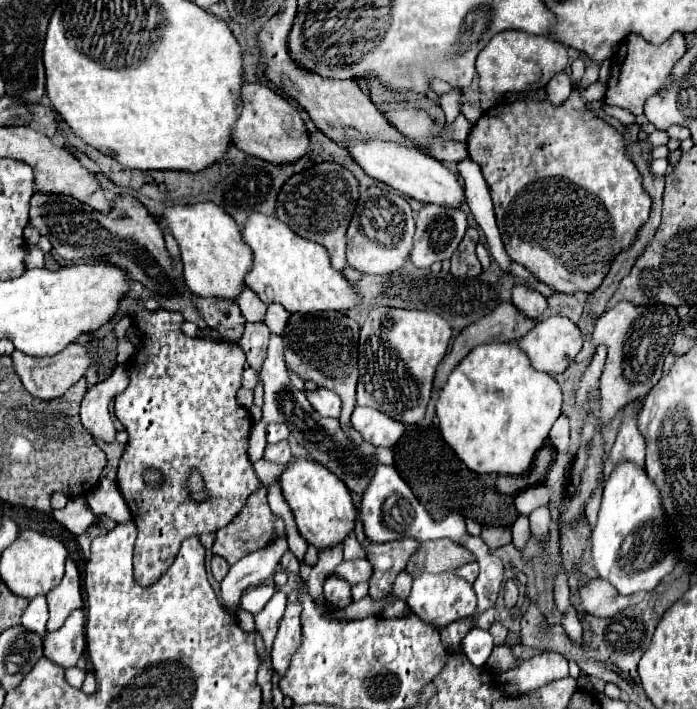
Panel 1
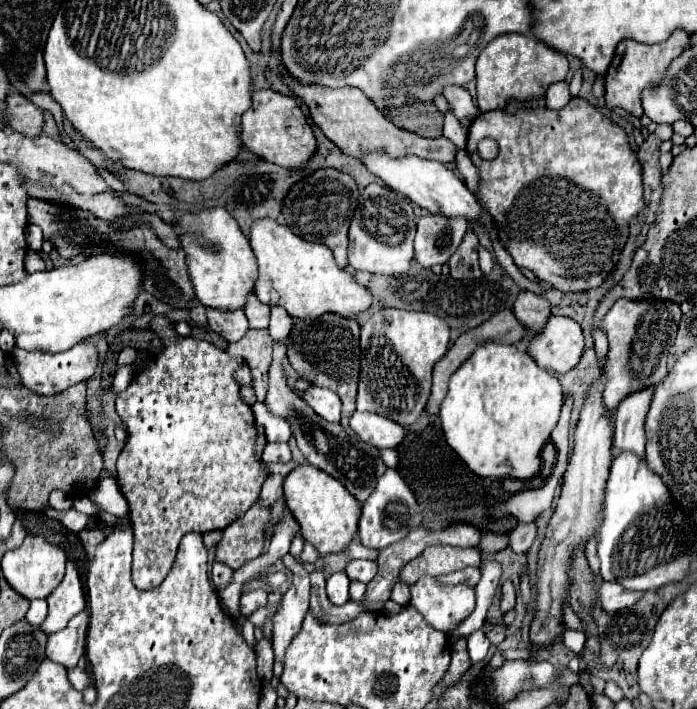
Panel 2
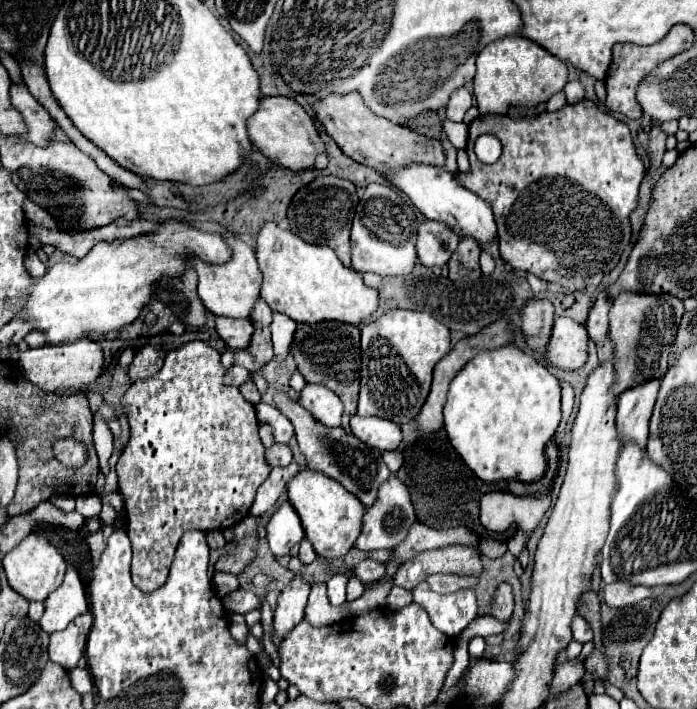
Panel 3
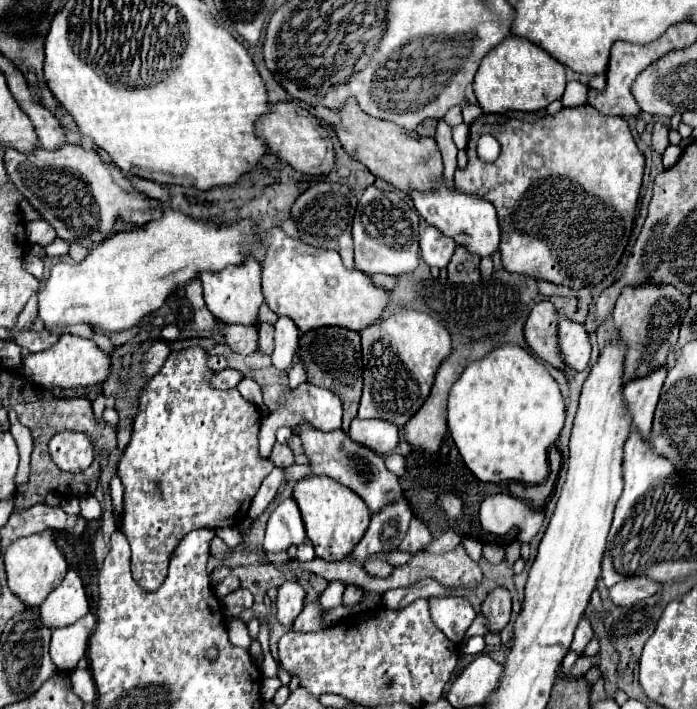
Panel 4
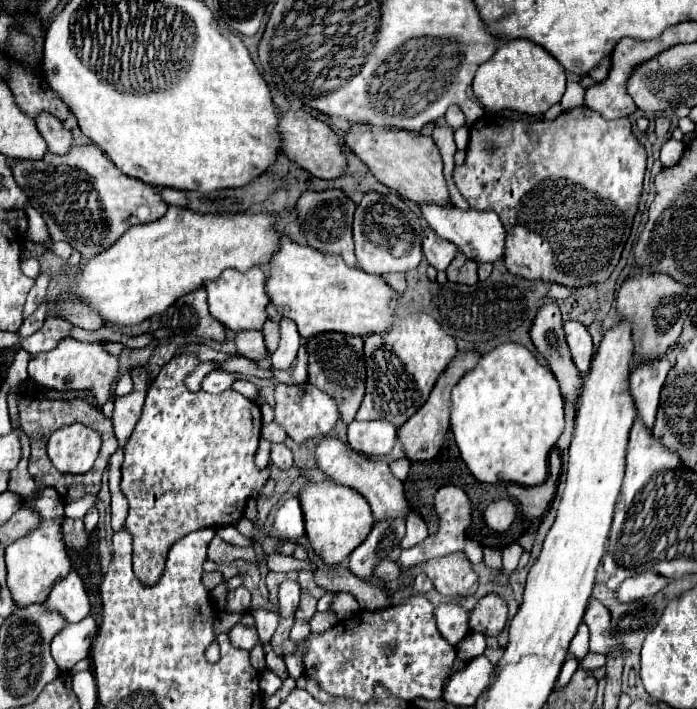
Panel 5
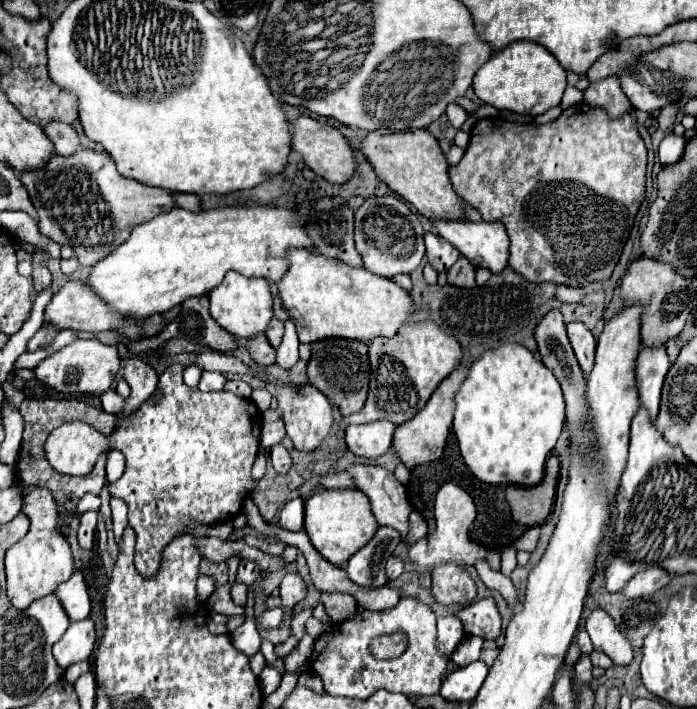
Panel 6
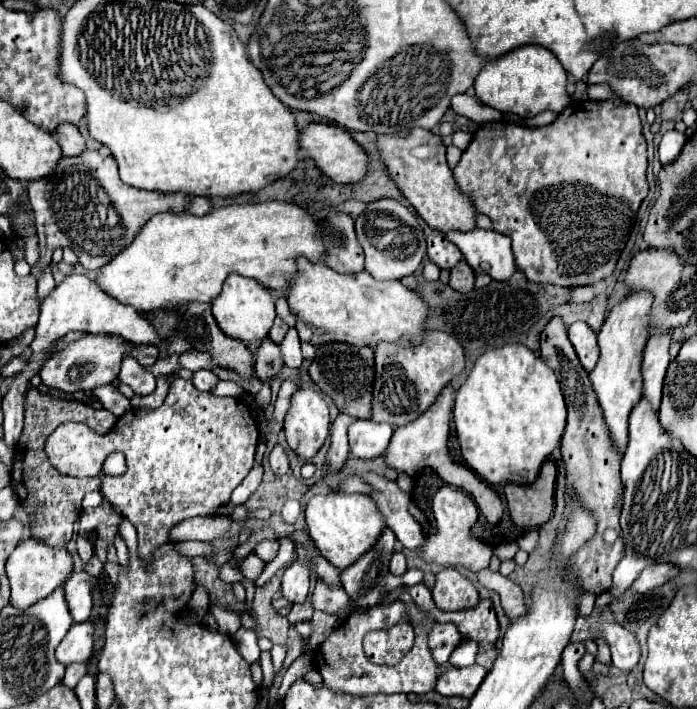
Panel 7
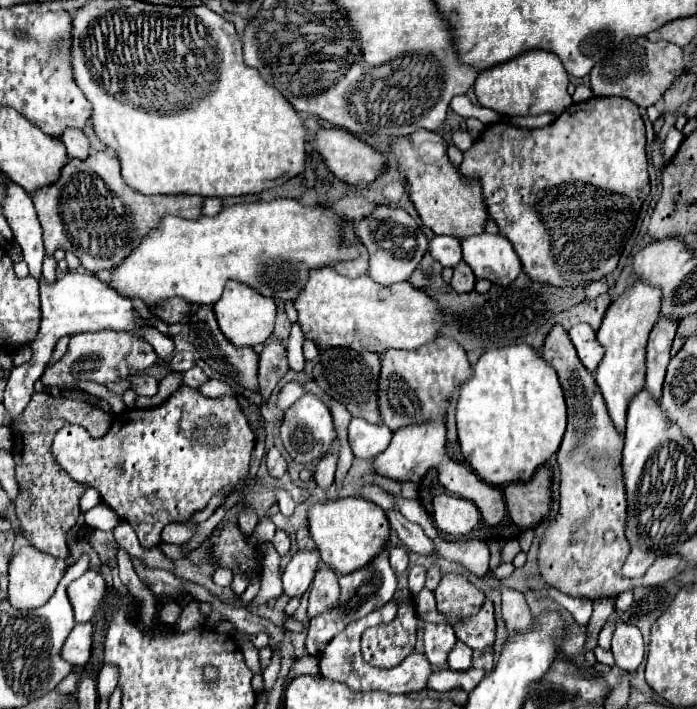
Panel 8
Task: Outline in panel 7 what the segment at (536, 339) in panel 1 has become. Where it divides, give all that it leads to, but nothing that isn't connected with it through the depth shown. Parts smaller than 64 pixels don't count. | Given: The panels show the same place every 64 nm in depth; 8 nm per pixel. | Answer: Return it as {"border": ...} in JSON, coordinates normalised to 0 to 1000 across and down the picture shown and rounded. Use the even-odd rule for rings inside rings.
{"border":[[[824,454],[815,460],[815,474],[821,488],[826,491],[826,499],[832,505],[832,513],[841,525],[846,525],[855,516],[858,508],[858,488],[855,488],[855,471],[844,463],[838,454]]]}

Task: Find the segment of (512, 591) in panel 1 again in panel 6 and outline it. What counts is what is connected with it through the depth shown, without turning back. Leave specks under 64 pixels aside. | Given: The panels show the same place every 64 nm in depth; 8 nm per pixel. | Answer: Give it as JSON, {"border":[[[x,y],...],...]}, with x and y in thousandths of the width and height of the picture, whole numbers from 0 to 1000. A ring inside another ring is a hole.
{"border":[[[709,843],[677,849],[671,858],[660,860],[657,869],[666,874],[669,894],[689,897],[694,903],[712,903],[720,891],[720,869]]]}

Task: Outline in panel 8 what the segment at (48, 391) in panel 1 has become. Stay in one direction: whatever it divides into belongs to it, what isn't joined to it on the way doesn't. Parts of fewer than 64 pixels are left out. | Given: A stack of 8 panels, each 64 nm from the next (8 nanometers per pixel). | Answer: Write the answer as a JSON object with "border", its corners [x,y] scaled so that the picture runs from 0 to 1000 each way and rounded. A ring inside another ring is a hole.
{"border":[[[143,465],[143,468],[121,468],[106,471],[98,488],[98,496],[66,519],[60,528],[60,539],[66,544],[80,547],[106,547],[112,539],[141,539],[155,542],[172,533],[184,533],[184,528],[204,525],[224,513],[221,491],[212,488],[212,482],[204,482],[201,477],[184,471],[184,468],[161,468],[161,465]]]}

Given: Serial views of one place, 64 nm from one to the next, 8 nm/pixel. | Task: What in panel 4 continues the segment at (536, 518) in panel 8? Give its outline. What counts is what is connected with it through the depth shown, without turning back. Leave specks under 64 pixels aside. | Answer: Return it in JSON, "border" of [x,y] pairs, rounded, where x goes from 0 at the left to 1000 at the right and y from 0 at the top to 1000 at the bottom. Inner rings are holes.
{"border":[[[789,632],[786,638],[789,643],[789,669],[786,674],[778,680],[778,683],[746,683],[746,680],[732,680],[732,697],[746,702],[746,705],[755,705],[760,708],[763,714],[780,714],[783,705],[789,702],[792,691],[795,691],[795,683],[798,683],[798,674],[801,674],[801,663],[803,663],[803,638],[801,632]]]}

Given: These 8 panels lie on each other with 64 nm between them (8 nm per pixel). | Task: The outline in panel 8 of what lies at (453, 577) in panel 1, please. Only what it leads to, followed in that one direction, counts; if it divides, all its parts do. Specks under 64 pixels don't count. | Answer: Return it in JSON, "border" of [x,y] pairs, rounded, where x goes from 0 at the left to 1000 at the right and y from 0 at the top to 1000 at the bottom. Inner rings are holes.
{"border":[[[611,880],[608,894],[608,920],[620,939],[640,939],[640,928],[651,908],[657,906],[651,886],[646,880]]]}

